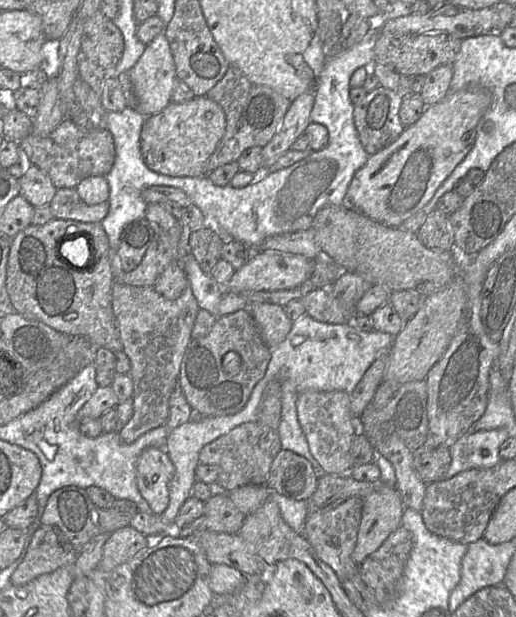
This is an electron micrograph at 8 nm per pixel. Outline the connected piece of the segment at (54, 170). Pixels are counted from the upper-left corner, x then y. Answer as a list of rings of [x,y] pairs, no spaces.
[[[64,118],[46,137],[31,133],[18,144],[24,160],[45,172],[57,189],[75,188],[91,176],[106,176],[111,171],[116,156],[113,135],[108,129],[97,125],[91,130],[85,130],[68,118]]]

